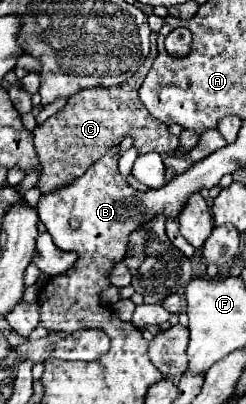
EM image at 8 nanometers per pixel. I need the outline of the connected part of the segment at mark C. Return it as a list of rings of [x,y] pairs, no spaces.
[[[152,32],[150,35],[151,51],[141,70],[133,74],[133,78],[125,80],[121,86],[111,86],[111,88],[85,88],[73,94],[63,110],[47,118],[43,124],[39,124],[33,132],[35,136],[35,150],[37,156],[43,164],[43,172],[39,178],[39,188],[41,192],[53,192],[55,188],[61,188],[69,184],[71,180],[79,178],[85,174],[85,170],[99,160],[113,144],[121,140],[113,132],[113,128],[133,128],[133,138],[135,146],[139,148],[141,154],[145,152],[157,152],[157,154],[171,154],[177,148],[179,138],[173,136],[167,130],[167,124],[159,122],[153,118],[147,108],[139,102],[139,86],[145,80],[151,64],[157,56],[157,39],[159,33]]]

